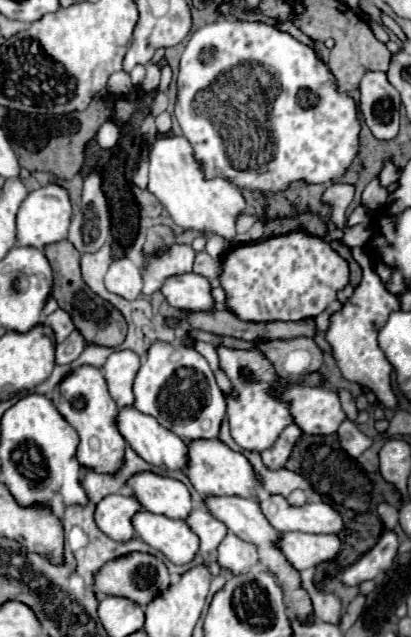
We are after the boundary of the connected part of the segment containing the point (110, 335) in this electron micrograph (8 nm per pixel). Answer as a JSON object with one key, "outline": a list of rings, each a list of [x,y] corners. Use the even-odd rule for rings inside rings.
{"outline":[[[60,241],[58,245],[48,245],[44,249],[46,259],[54,271],[54,289],[52,297],[58,301],[58,307],[70,313],[76,329],[84,337],[86,345],[102,345],[102,347],[118,347],[126,339],[126,319],[124,315],[102,297],[94,295],[94,291],[82,281],[80,275],[80,253],[70,245],[70,241]]]}

